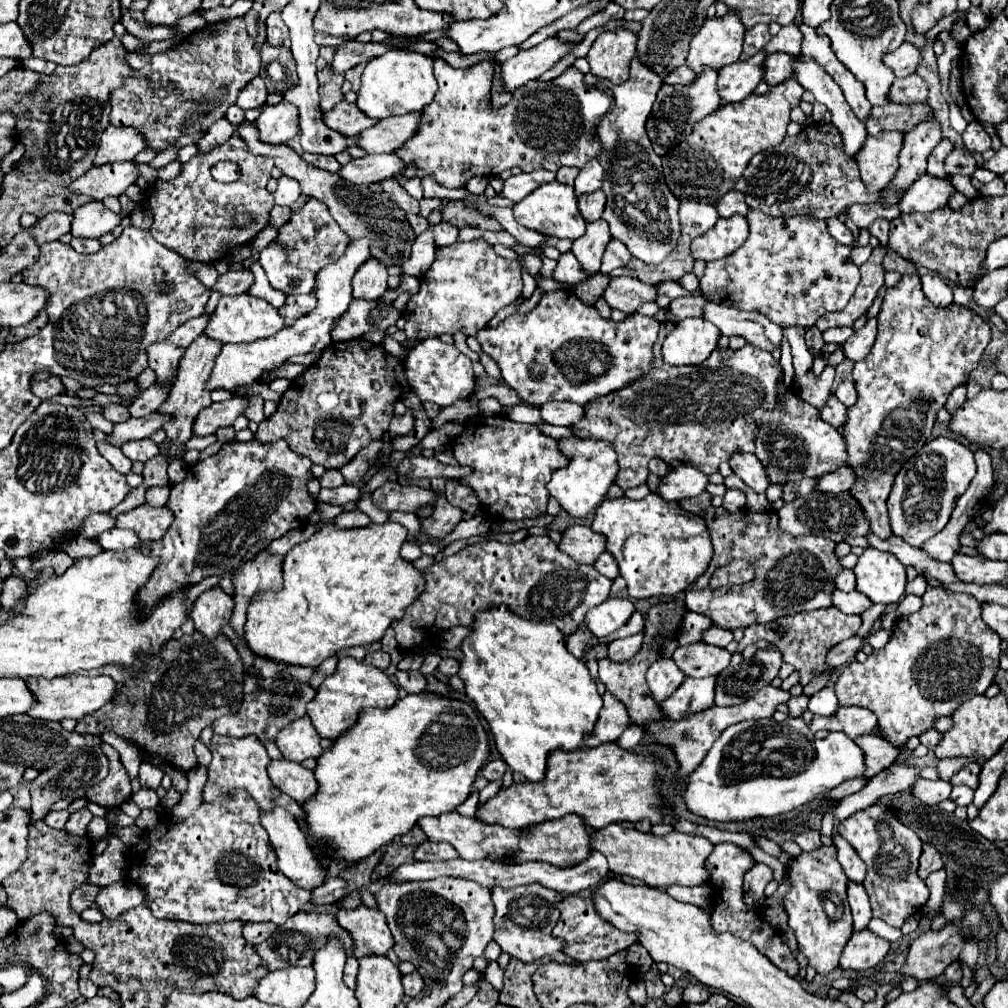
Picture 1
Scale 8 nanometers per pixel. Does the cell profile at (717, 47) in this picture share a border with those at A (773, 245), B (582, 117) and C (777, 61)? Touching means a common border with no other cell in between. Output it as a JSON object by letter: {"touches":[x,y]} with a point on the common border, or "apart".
{"A":"apart","B":"apart","C":"apart"}

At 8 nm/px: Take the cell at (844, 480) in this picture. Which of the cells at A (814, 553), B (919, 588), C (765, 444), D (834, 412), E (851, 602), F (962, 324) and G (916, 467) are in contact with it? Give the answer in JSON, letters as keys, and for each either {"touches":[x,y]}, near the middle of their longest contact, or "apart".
{"A":"apart","B":"apart","C":{"touches":[830,471]},"D":"apart","E":"apart","F":{"touches":[854,475]},"G":"apart"}

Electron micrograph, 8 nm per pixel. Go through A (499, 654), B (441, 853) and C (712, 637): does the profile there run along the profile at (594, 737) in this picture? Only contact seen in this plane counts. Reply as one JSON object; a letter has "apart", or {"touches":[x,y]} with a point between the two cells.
{"A":{"touches":[595,721]},"B":"apart","C":"apart"}

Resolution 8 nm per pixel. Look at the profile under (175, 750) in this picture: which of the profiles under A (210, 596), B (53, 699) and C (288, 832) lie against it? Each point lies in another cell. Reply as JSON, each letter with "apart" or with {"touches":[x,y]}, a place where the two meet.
{"A":{"touches":[206,635]},"B":{"touches":[109,700]},"C":"apart"}

